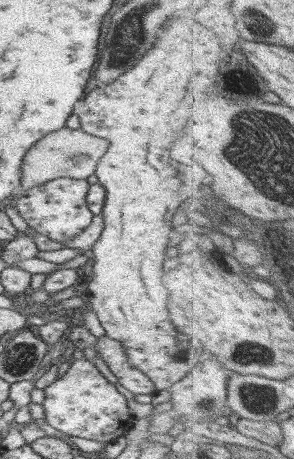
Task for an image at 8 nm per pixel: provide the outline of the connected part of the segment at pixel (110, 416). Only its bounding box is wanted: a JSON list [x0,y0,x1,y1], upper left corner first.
[42,357,132,443]

